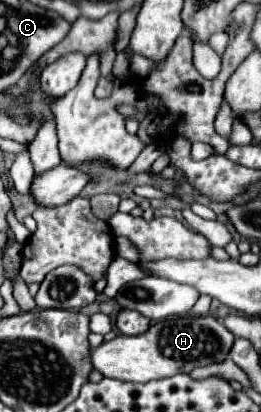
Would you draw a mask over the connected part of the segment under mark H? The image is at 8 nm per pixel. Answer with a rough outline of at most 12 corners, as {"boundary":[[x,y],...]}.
{"boundary":[[172,316],[90,348],[92,370],[150,382],[228,356],[212,316]]}

